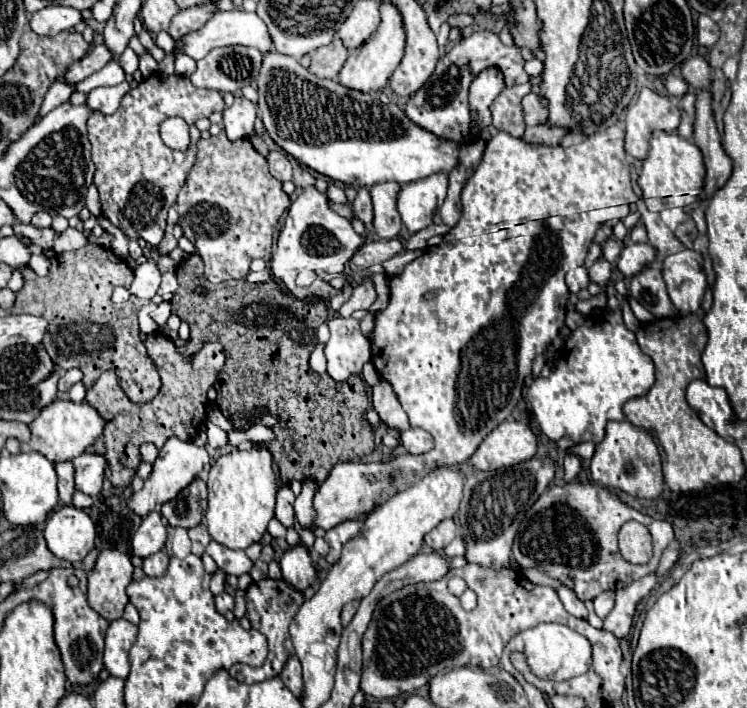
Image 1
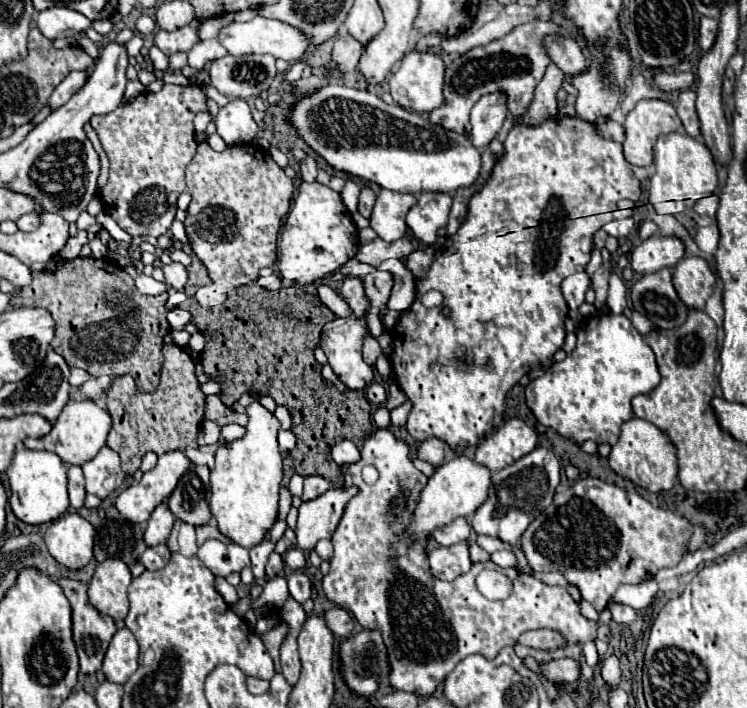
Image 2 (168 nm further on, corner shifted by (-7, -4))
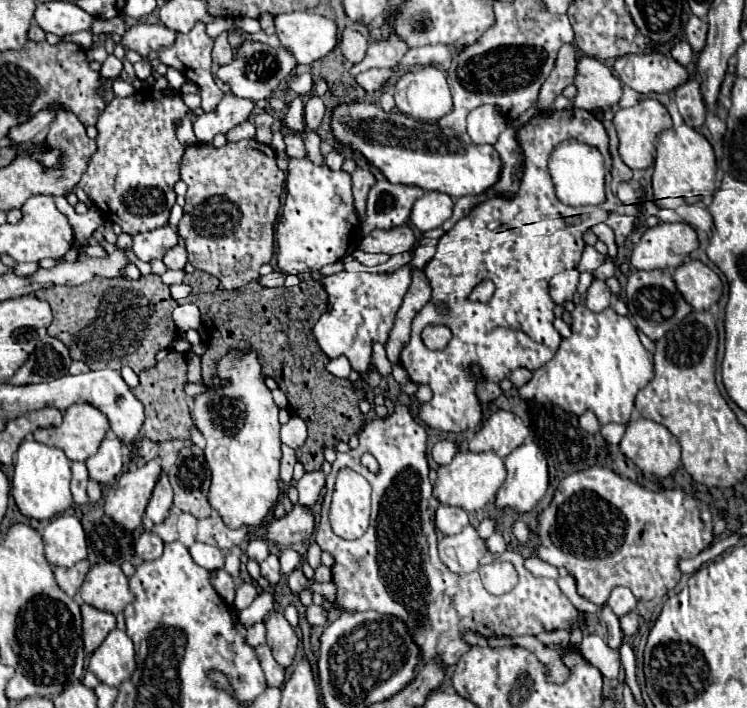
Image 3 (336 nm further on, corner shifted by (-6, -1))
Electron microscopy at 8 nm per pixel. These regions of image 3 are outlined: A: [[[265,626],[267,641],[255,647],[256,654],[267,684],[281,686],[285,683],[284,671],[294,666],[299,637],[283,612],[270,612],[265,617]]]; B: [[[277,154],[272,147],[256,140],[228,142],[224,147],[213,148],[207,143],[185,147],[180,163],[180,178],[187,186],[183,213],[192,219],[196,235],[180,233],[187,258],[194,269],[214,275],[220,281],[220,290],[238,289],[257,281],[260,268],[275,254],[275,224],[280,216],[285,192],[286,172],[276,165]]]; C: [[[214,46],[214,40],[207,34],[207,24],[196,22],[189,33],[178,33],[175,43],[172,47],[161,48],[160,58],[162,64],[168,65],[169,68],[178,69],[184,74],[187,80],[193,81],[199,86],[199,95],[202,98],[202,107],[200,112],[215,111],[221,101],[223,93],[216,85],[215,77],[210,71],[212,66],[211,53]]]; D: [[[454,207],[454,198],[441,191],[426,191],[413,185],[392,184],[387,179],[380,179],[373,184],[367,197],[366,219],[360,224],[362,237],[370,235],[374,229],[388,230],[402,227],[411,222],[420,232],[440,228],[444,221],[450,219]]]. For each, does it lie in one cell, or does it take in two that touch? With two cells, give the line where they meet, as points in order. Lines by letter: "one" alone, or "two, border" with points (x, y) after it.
A: two, border (265, 644), (270, 648), (273, 658), (284, 670)
B: one
C: one
D: two, border (425, 192), (411, 206), (408, 217), (410, 220)

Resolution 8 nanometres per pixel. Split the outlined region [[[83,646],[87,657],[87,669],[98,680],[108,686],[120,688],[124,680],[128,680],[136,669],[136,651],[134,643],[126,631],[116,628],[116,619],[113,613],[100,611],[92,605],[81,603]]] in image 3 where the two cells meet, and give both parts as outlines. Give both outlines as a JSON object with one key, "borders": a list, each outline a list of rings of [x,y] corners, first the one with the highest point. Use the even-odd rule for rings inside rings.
{"borders":[[[[81,603],[81,616],[83,646],[88,656],[100,647],[107,635],[116,628],[117,622],[113,613],[100,611],[87,603]]],[[[114,628],[100,647],[87,657],[87,669],[108,686],[120,688],[136,669],[134,643],[126,631]]]]}

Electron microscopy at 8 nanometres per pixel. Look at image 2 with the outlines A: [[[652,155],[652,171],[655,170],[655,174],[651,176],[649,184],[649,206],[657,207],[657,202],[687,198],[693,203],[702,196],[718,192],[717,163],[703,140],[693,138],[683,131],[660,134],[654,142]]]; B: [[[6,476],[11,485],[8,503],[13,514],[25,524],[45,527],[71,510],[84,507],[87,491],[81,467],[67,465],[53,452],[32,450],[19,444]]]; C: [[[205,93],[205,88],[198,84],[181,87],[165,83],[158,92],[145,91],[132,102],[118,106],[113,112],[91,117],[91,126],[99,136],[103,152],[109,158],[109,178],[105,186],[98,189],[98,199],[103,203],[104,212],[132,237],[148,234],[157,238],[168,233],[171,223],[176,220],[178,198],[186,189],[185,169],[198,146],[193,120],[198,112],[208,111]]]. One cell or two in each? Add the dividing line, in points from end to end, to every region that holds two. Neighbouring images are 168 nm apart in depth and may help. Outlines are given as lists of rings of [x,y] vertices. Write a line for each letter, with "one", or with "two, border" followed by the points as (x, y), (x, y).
A: one
B: two, border (68, 465), (67, 497), (71, 509)
C: one

